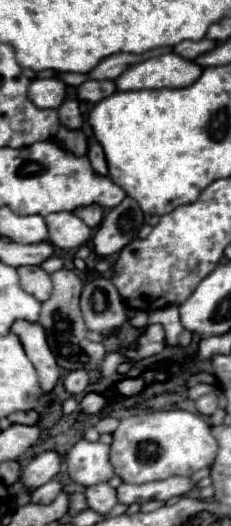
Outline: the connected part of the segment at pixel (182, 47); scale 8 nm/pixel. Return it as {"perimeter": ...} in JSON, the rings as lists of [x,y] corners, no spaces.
{"perimeter":[[[203,38],[203,40],[197,40],[197,42],[193,42],[193,40],[179,42],[173,48],[173,52],[179,54],[179,56],[183,56],[183,58],[187,58],[187,60],[193,60],[193,58],[197,58],[197,56],[213,50],[213,48],[215,48],[215,42],[209,40],[209,38]]]}

